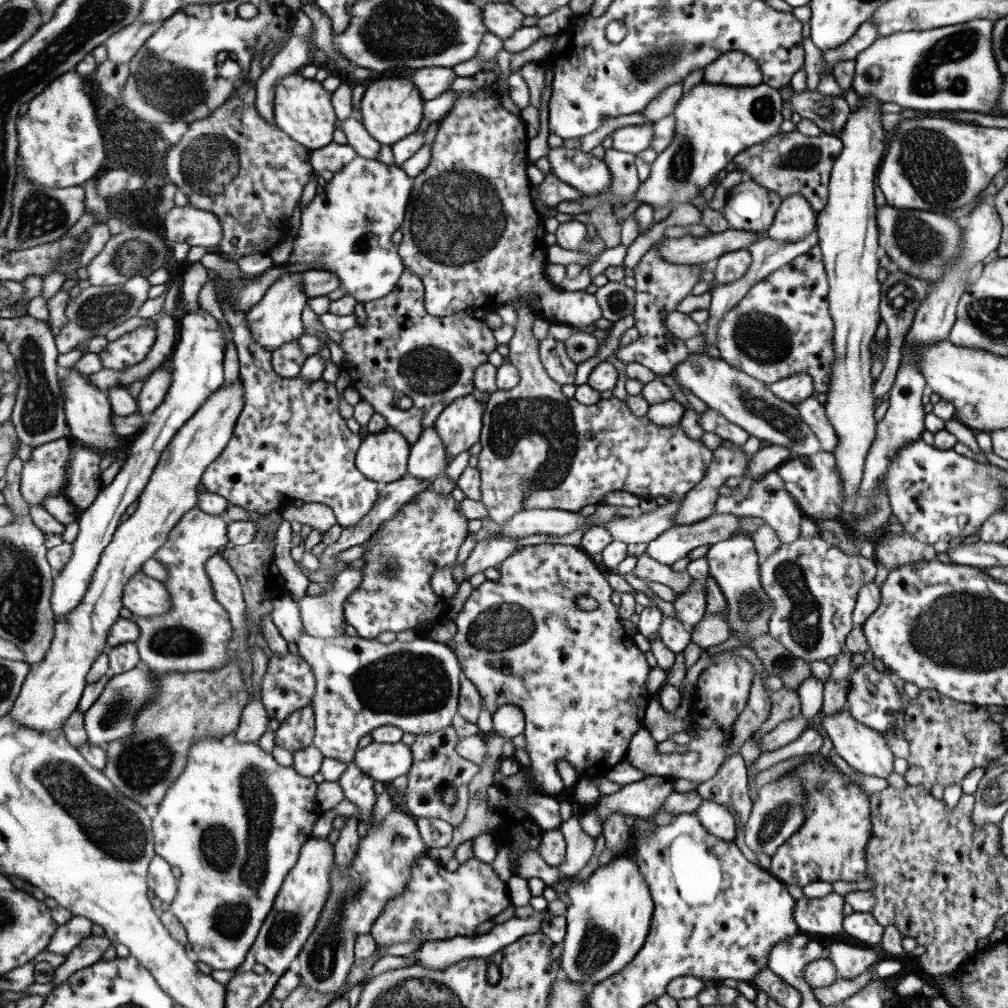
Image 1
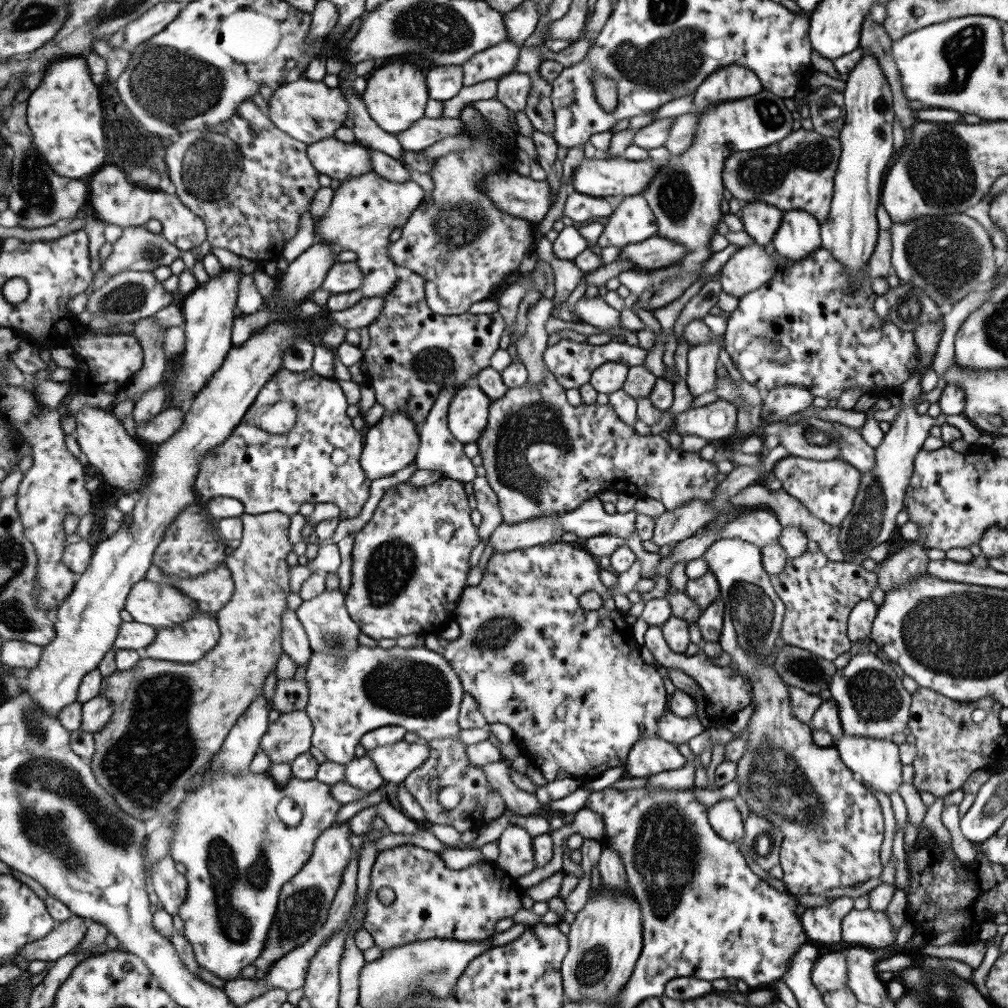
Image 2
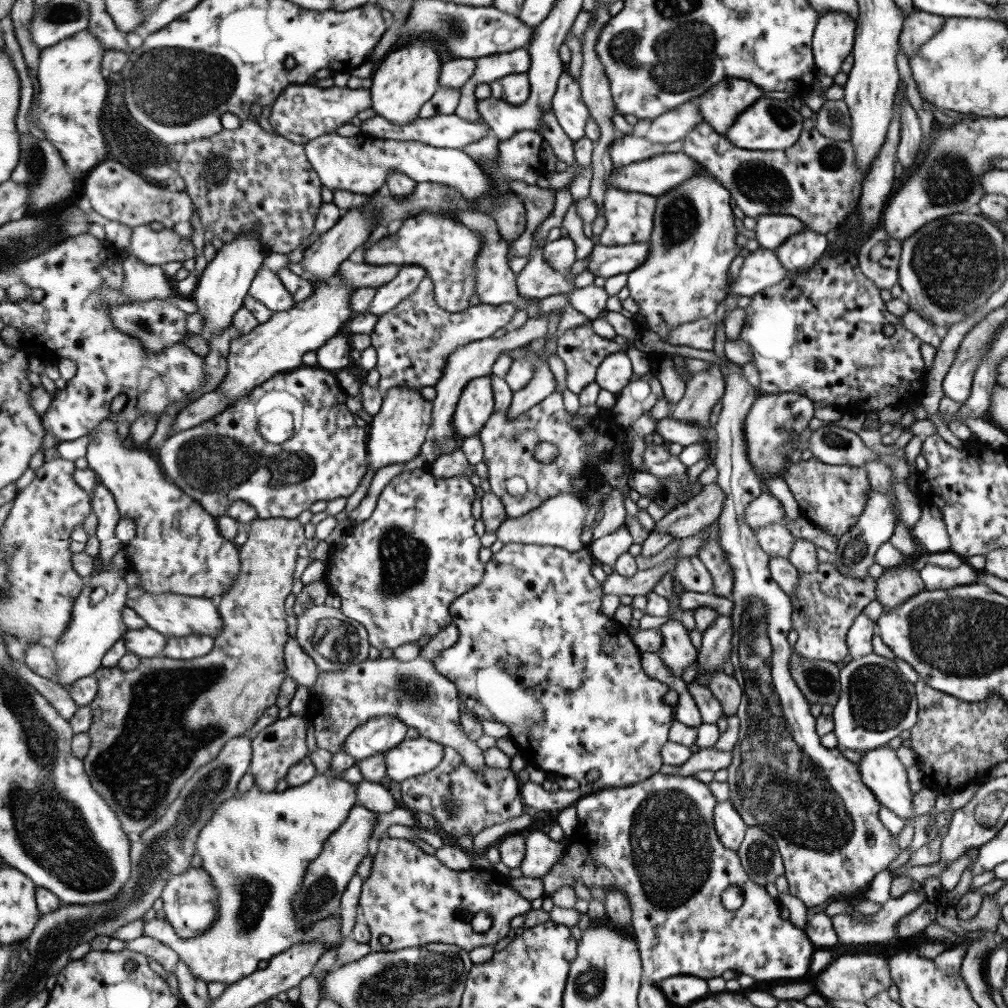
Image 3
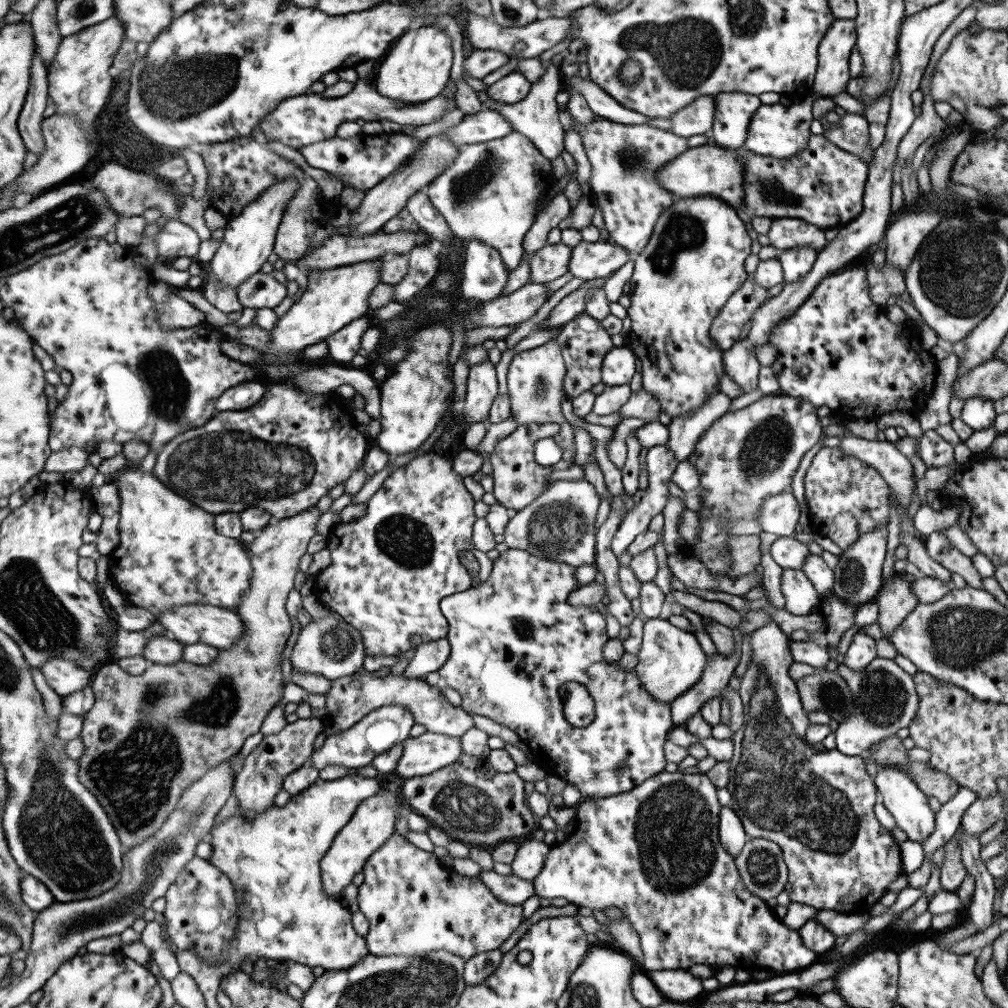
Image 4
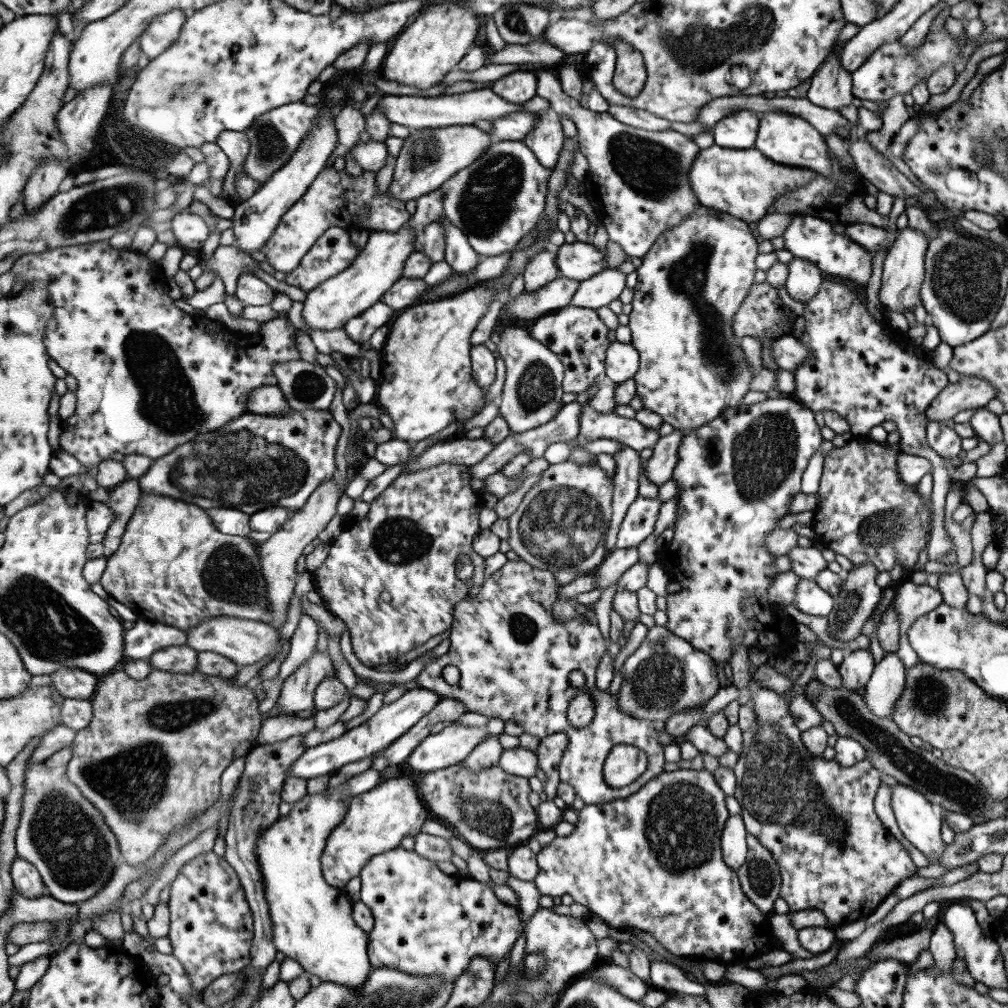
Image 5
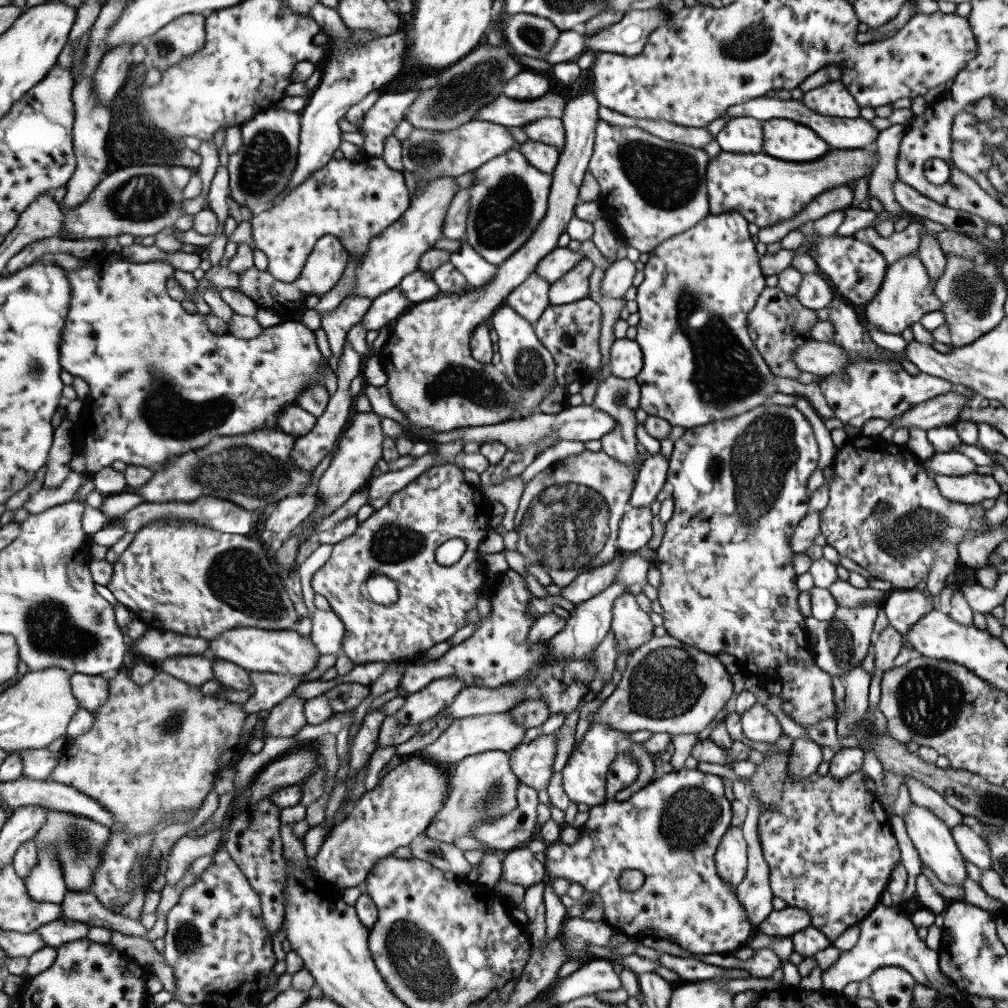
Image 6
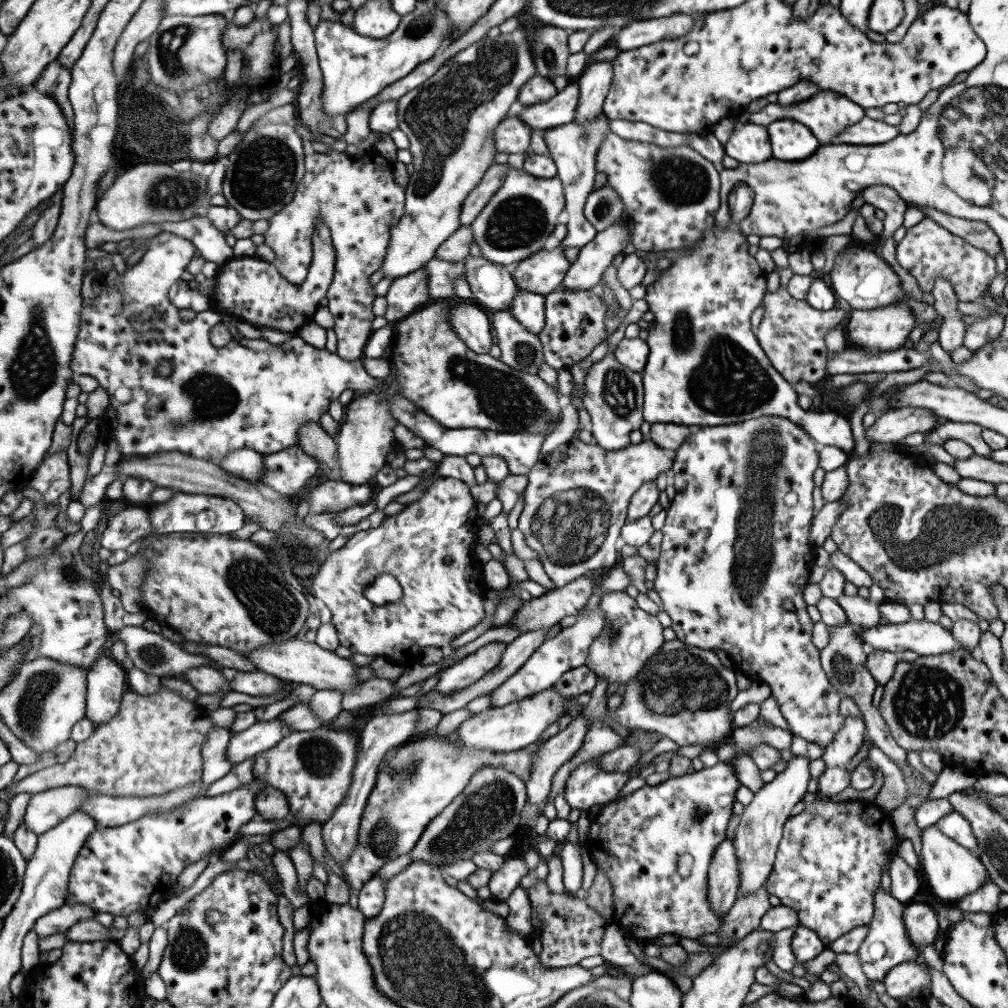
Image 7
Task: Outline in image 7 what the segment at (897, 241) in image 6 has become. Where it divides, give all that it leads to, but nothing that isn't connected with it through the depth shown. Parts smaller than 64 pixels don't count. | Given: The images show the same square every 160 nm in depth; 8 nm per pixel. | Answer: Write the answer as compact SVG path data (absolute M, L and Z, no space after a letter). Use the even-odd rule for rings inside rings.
M925 216L920 222L906 229L903 238L895 245L894 258L917 281L922 292L930 293L938 276L950 282L954 294L961 302L976 300L986 291L996 275L993 257Z

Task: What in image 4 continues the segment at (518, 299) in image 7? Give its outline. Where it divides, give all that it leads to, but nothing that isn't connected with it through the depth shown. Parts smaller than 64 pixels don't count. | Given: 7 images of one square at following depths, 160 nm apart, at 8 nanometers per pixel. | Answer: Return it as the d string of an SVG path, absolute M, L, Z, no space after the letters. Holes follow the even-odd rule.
M562 243L545 244L529 255L529 280L532 283L547 283L568 271L571 248Z

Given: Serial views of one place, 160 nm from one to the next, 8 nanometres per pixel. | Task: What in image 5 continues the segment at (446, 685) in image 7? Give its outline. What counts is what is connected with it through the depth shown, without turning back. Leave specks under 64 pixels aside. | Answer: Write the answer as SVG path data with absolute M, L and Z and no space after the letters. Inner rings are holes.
M421 686L407 690L401 698L397 699L397 702L383 704L371 718L361 725L347 730L347 734L341 738L310 747L293 763L290 776L307 780L317 778L317 776L338 770L348 762L363 760L383 748L390 747L401 736L409 732L426 714L429 714L440 699L440 694Z

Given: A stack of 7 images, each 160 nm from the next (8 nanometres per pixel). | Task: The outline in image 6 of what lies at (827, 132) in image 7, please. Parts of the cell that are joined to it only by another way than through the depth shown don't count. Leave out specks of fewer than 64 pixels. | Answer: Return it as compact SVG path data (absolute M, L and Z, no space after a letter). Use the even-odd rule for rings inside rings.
M841 80L826 82L804 92L798 101L823 117L858 118L860 107L842 84Z

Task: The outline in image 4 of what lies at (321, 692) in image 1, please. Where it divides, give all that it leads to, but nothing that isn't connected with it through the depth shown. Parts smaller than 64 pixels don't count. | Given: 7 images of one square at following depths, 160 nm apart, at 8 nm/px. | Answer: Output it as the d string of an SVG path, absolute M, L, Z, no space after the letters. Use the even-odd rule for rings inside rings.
M358 671L351 676L333 680L326 698L327 715L321 717L328 726L333 726L332 734L341 734L355 726L369 713L384 706L405 705L416 718L416 722L426 728L426 732L443 734L449 738L460 738L473 727L473 717L462 708L452 706L441 695L442 685L427 683L425 677L405 678L404 673L395 676L385 673L383 677L373 675L374 672Z

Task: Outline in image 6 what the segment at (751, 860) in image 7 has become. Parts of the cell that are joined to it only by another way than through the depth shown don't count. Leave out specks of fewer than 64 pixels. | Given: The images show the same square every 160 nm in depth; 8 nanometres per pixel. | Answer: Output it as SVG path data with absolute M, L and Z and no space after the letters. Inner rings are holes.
M797 738L793 740L788 756L789 781L797 781L798 778L806 778L816 772L821 762L821 746L815 744L810 738Z

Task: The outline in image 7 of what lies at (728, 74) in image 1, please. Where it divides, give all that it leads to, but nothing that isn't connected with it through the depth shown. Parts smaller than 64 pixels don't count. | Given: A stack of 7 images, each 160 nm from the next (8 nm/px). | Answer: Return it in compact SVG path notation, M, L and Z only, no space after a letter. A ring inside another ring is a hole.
M745 123L735 128L724 146L727 157L737 162L763 162L772 158L768 132L763 126Z

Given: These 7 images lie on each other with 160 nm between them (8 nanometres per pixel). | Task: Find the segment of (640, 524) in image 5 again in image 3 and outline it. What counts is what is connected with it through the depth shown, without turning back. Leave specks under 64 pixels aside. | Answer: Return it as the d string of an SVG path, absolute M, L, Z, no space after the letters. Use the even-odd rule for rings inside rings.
M621 525L615 532L603 538L592 540L587 545L587 549L596 563L611 566L620 554L627 552L627 548L631 544L633 542L629 532Z

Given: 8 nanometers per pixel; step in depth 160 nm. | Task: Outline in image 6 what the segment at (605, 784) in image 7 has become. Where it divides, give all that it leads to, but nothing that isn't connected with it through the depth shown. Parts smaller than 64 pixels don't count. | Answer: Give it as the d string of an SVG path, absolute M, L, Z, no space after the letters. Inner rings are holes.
M594 720L588 726L587 731L583 734L583 739L579 739L579 745L573 750L573 754L567 759L566 765L560 770L562 776L562 789L565 791L567 798L575 803L586 804L588 807L603 804L607 800L605 792L605 779L609 765L615 760L616 756L626 752L632 754L632 758L637 763L637 776L629 786L615 792L612 796L613 801L623 802L627 800L636 790L642 789L647 783L651 782L653 776L653 760L655 756L647 755L641 743L635 743L628 740L629 733L613 730Z

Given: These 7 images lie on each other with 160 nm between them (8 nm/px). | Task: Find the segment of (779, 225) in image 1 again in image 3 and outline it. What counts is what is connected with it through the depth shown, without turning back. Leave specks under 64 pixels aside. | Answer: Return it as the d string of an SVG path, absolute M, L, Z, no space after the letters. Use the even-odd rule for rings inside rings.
M804 226L801 232L796 232L794 235L790 236L788 240L783 242L783 244L777 246L774 250L774 254L780 261L781 266L790 274L809 268L815 261L823 256L827 245L827 240L823 234L817 234Z

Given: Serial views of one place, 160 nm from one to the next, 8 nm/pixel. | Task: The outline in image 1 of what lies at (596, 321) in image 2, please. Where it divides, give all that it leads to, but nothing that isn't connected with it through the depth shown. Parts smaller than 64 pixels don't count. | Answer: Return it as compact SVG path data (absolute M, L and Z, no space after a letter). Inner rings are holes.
M488 87L476 89L475 91L461 91L457 92L456 95L458 99L453 102L451 111L437 124L438 129L431 147L431 162L423 171L423 174L415 179L412 200L406 213L406 220L403 221L401 228L404 232L404 239L398 248L398 254L401 256L403 263L406 264L407 270L413 272L413 274L418 274L426 286L425 302L428 313L436 317L449 317L452 314L461 313L465 309L477 307L485 308L488 312L495 312L502 304L511 304L517 299L527 299L534 316L541 316L541 318L548 320L550 324L560 322L579 330L583 326L589 326L589 324L599 320L599 318L602 318L601 308L599 308L594 294L589 294L584 290L561 291L545 277L544 268L549 247L544 241L546 232L543 230L543 220L534 208L530 197L529 188L531 184L525 173L525 169L529 164L525 154L527 138L520 116L513 116L513 114L503 109L497 98L497 91L489 90Z

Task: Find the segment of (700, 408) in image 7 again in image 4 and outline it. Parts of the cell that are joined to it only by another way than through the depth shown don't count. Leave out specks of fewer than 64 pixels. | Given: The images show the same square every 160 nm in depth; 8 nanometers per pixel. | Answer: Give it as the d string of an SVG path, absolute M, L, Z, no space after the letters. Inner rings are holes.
M696 196L695 198L675 198L672 205L666 208L658 217L654 224L650 239L639 255L634 256L634 267L629 280L630 305L626 308L626 316L630 318L630 334L627 345L634 356L639 359L641 364L641 386L659 404L660 412L668 414L671 419L692 412L704 404L708 394L719 391L719 378L724 373L722 365L722 350L711 340L710 324L717 316L719 310L728 298L742 285L742 282L749 278L749 274L743 269L743 262L750 254L750 246L753 235L745 229L744 217L736 209L730 207L720 198L714 196Z

